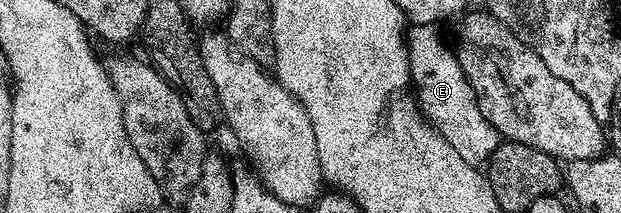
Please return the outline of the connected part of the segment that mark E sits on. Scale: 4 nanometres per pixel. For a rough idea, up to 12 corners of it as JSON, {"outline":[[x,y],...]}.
{"outline":[[437,24],[407,32],[417,107],[463,162],[496,150]]}

